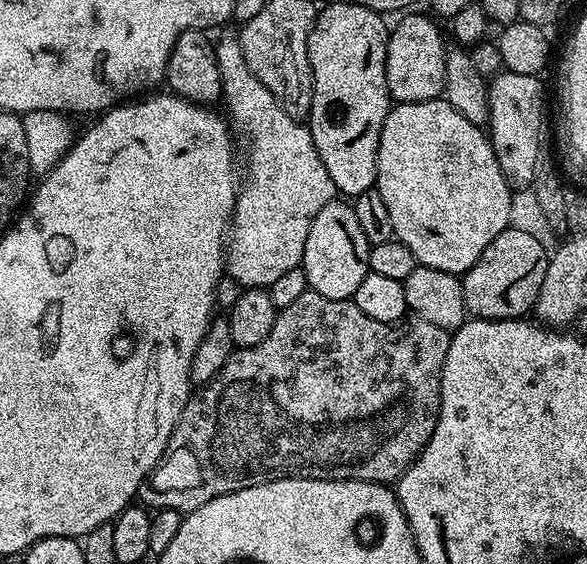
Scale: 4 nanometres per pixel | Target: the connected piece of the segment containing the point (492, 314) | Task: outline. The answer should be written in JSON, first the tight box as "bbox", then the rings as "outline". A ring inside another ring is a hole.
{"bbox":[461,228,549,320],"outline":[[[512,228],[499,232],[499,236],[487,244],[483,256],[479,256],[461,278],[466,311],[472,317],[487,320],[525,318],[528,310],[530,313],[536,307],[549,260],[547,246],[530,233]]]}

